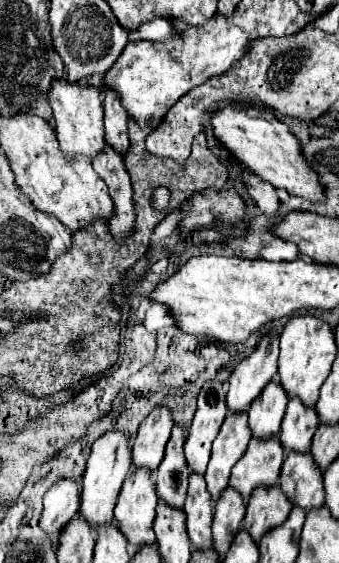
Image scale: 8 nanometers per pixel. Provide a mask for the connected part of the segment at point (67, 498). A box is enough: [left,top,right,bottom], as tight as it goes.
[39,480,79,546]

